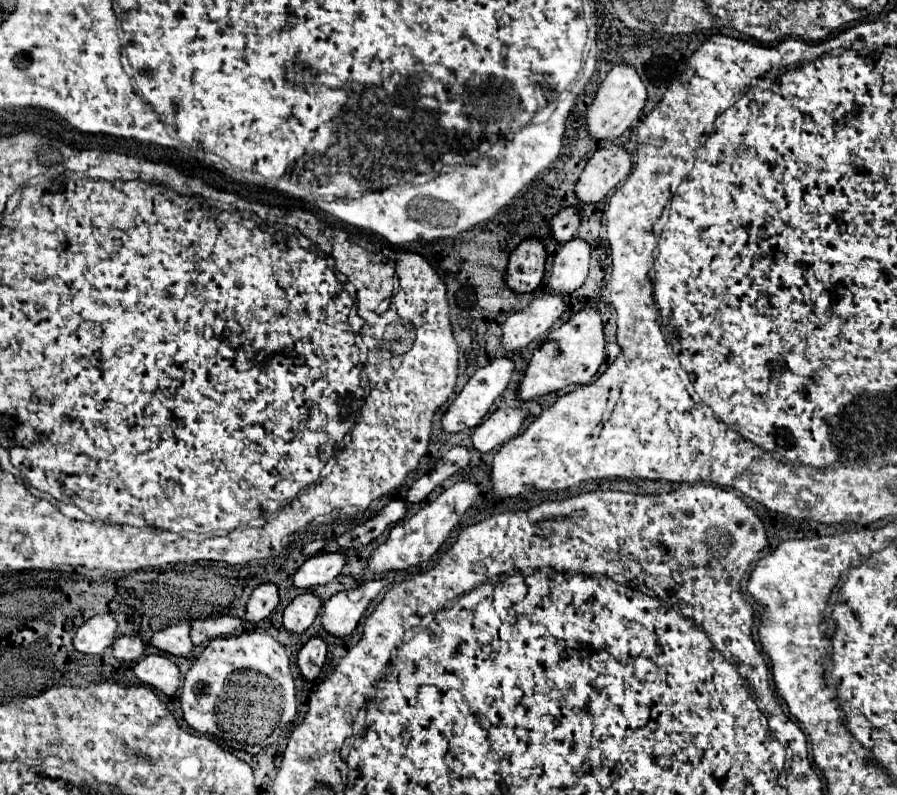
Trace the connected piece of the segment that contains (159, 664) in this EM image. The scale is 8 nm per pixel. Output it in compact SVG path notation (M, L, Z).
M148 654L138 660L134 666L134 676L142 684L166 694L168 698L172 698L180 686L178 666L160 654Z

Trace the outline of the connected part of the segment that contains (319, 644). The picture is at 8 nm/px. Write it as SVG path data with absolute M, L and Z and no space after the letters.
M318 636L310 638L302 650L296 656L296 664L298 664L298 672L306 682L314 682L322 670L326 658L326 642Z

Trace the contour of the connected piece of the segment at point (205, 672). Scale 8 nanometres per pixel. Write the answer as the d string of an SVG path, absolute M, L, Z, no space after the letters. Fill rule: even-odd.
M264 632L210 640L210 644L196 658L184 678L180 692L180 708L184 720L192 730L218 738L230 750L258 754L266 746L274 744L288 730L288 724L296 716L296 684L286 648Z

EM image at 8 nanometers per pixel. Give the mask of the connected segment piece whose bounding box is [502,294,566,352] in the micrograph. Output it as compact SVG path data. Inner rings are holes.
M544 294L528 304L528 310L520 310L508 316L502 324L502 350L516 352L528 346L532 340L548 332L560 314L566 310L566 300L556 294Z

